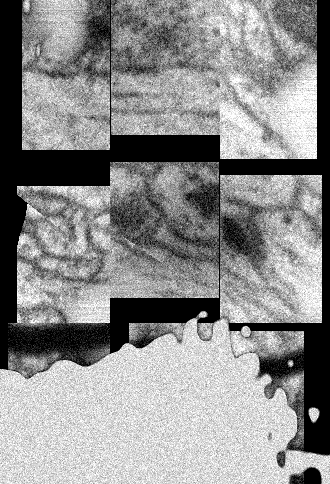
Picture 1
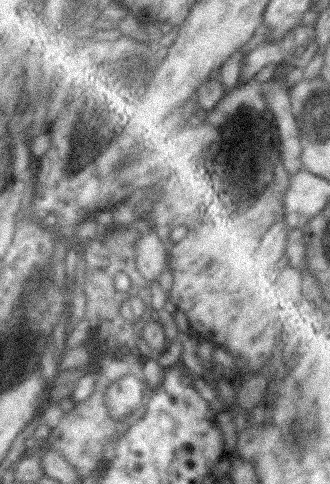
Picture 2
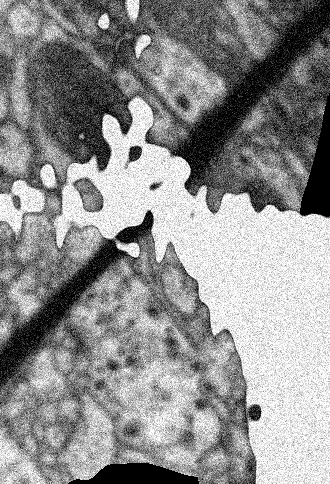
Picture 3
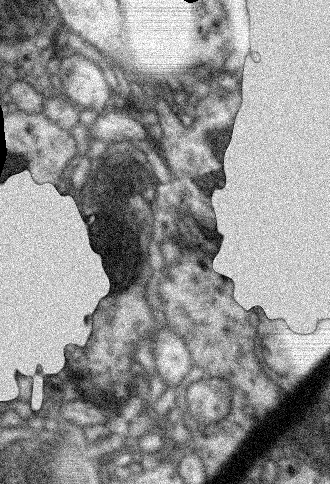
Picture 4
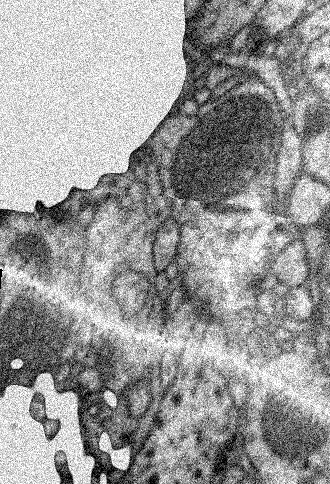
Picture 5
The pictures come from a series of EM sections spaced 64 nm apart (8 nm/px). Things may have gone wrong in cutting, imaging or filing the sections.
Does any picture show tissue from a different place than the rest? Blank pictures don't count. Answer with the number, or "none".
1

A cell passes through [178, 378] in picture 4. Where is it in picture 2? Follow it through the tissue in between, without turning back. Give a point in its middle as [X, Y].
[152, 260]

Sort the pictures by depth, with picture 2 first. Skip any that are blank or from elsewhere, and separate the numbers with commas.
2, 3, 5, 4

